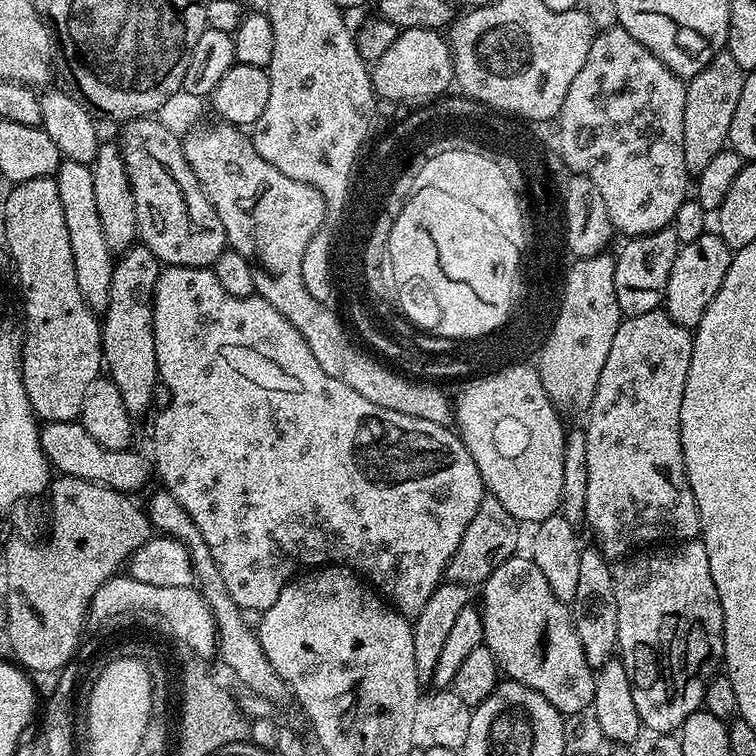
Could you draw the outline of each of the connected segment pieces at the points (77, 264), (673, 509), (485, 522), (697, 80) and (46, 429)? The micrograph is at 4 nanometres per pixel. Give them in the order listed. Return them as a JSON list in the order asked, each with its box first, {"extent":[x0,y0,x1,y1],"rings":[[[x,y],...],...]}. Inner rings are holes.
[{"extent":[54,160,116,314],"rings":[[[64,160],[54,179],[62,202],[62,214],[66,214],[66,230],[70,234],[70,254],[74,254],[74,278],[78,278],[78,290],[82,290],[82,298],[88,307],[102,314],[110,302],[110,282],[114,282],[116,260],[112,256],[113,245],[104,233],[102,218],[98,218],[91,167],[82,162]]]},{"extent":[583,310,701,558],"rings":[[[663,310],[621,319],[618,334],[614,334],[606,366],[602,366],[602,378],[598,378],[592,405],[586,410],[588,426],[583,429],[586,440],[584,519],[587,527],[592,527],[600,551],[609,558],[627,557],[641,546],[694,540],[701,535],[698,506],[684,469],[680,441],[680,411],[690,370],[692,338],[689,329],[674,322]]]},{"extent":[446,494,521,585],"rings":[[[490,494],[485,495],[483,502],[478,506],[478,514],[474,514],[470,526],[466,526],[466,534],[462,534],[462,542],[450,558],[446,573],[447,583],[483,585],[484,580],[490,578],[490,574],[494,574],[494,570],[498,570],[502,562],[506,562],[506,558],[517,555],[519,548],[516,547],[520,544],[520,528],[521,525],[517,520],[510,514],[506,514],[498,498]]]},{"extent":[682,50,745,174],"rings":[[[727,50],[719,52],[711,62],[693,76],[686,84],[686,110],[682,114],[682,154],[686,154],[686,170],[689,174],[699,174],[701,170],[725,148],[730,134],[730,122],[742,94],[745,69],[730,58]]]},{"extent":[40,420,154,494],"rings":[[[67,420],[66,422],[47,421],[40,429],[40,445],[46,454],[49,465],[61,476],[73,476],[74,478],[82,478],[88,480],[91,484],[101,484],[107,488],[113,488],[125,494],[137,494],[148,484],[148,479],[153,479],[154,468],[150,463],[149,457],[144,456],[140,452],[132,452],[128,448],[122,450],[110,450],[98,446],[98,442],[94,442],[94,438],[90,438],[90,434],[86,434],[83,424]]]}]

